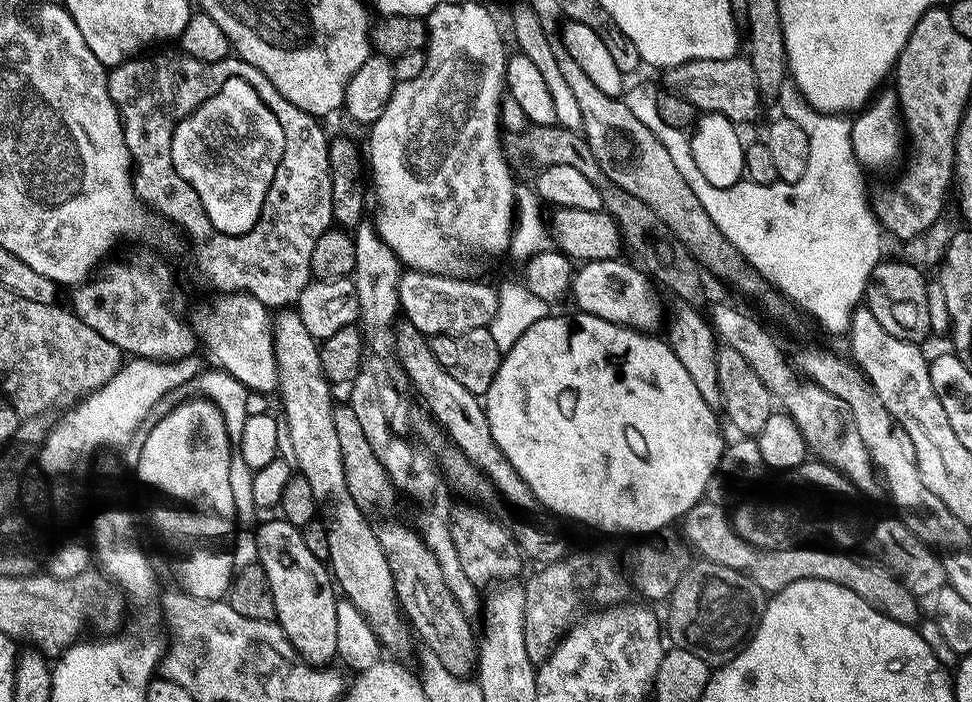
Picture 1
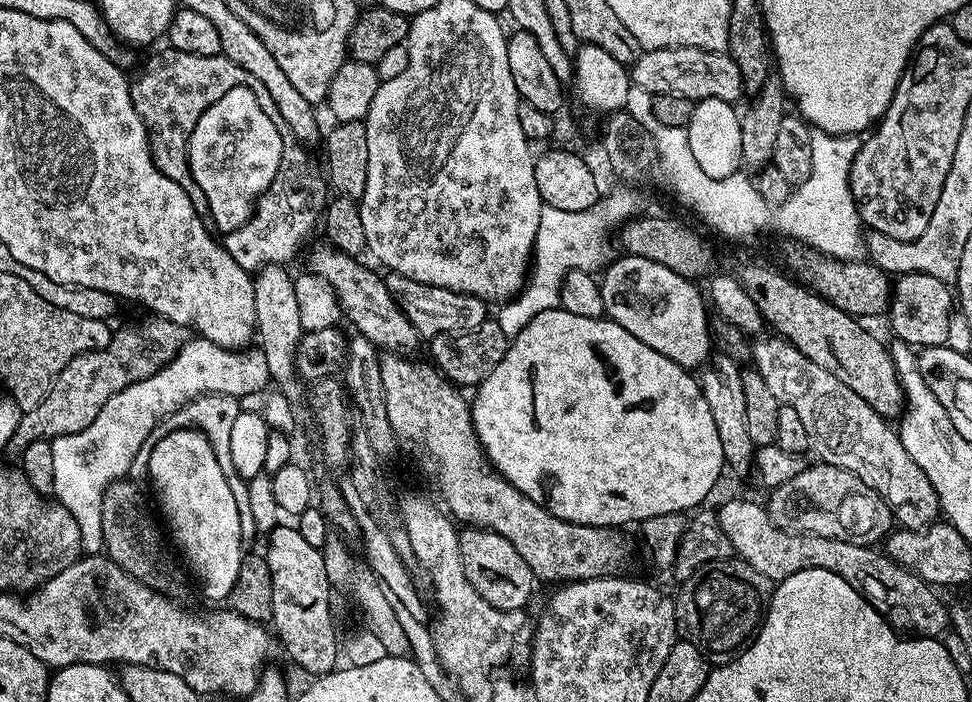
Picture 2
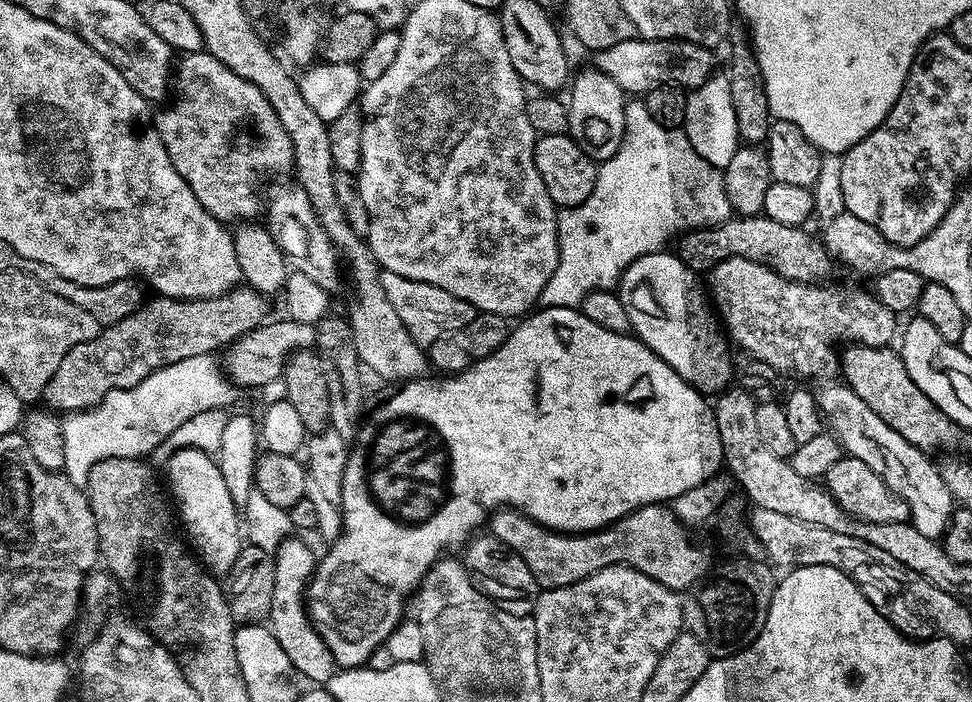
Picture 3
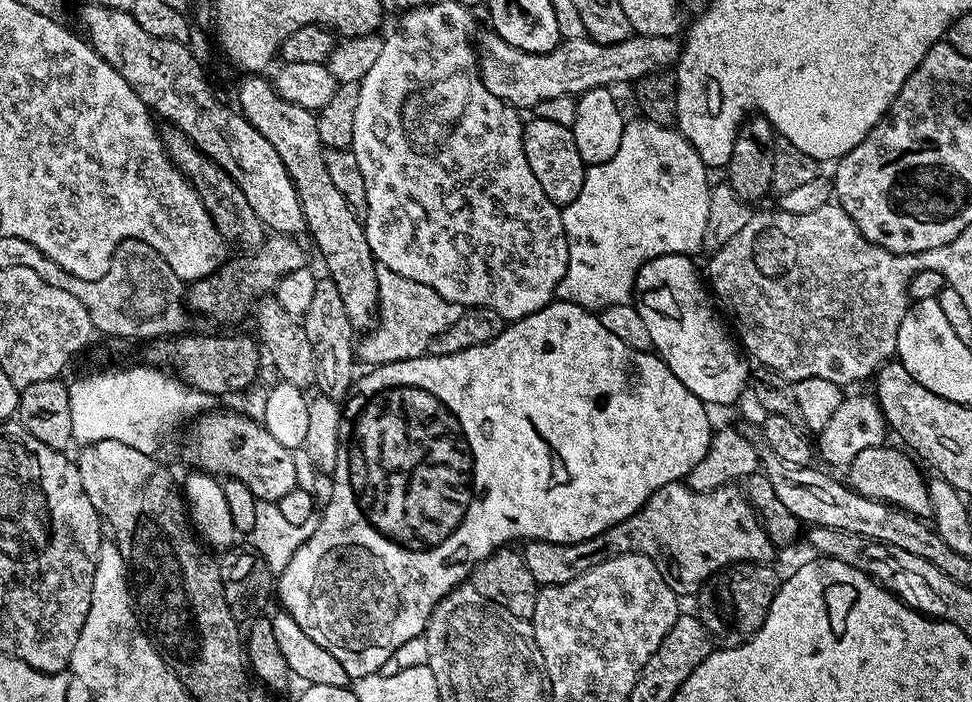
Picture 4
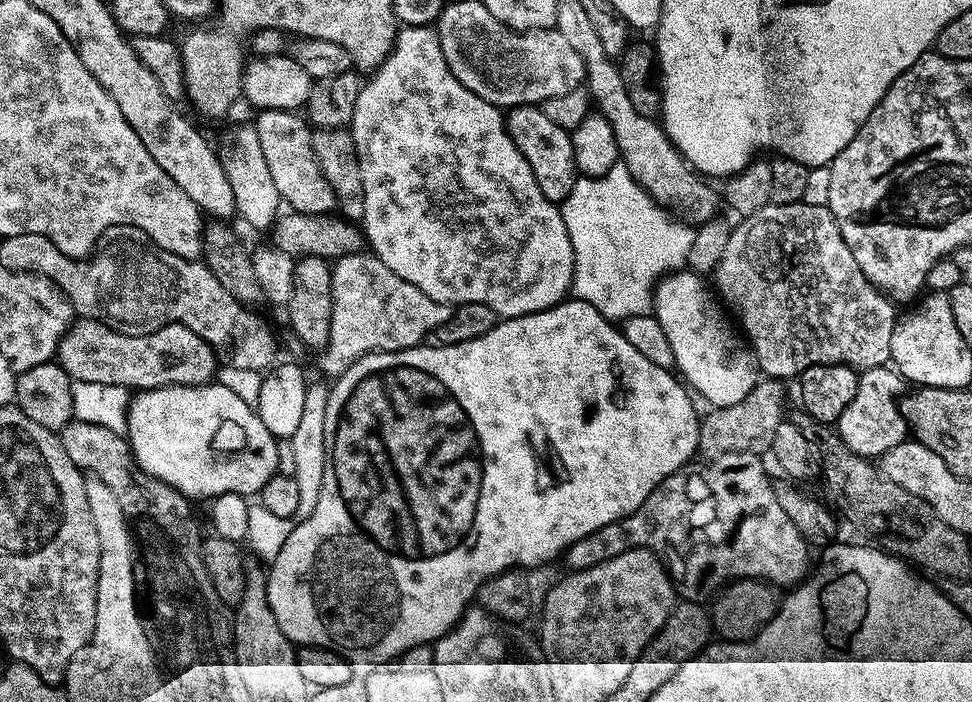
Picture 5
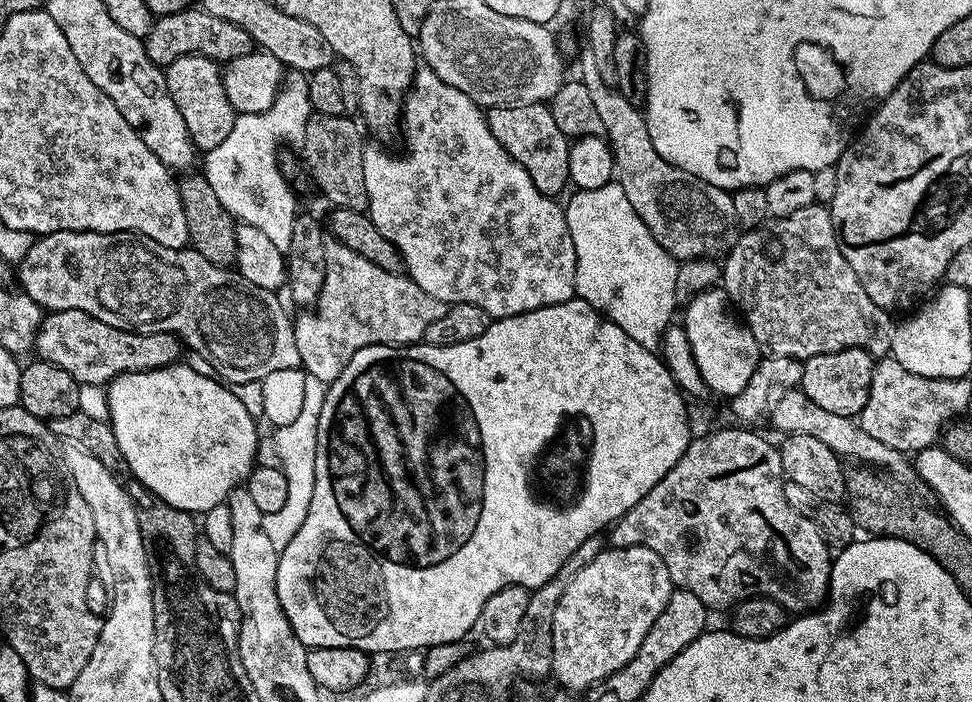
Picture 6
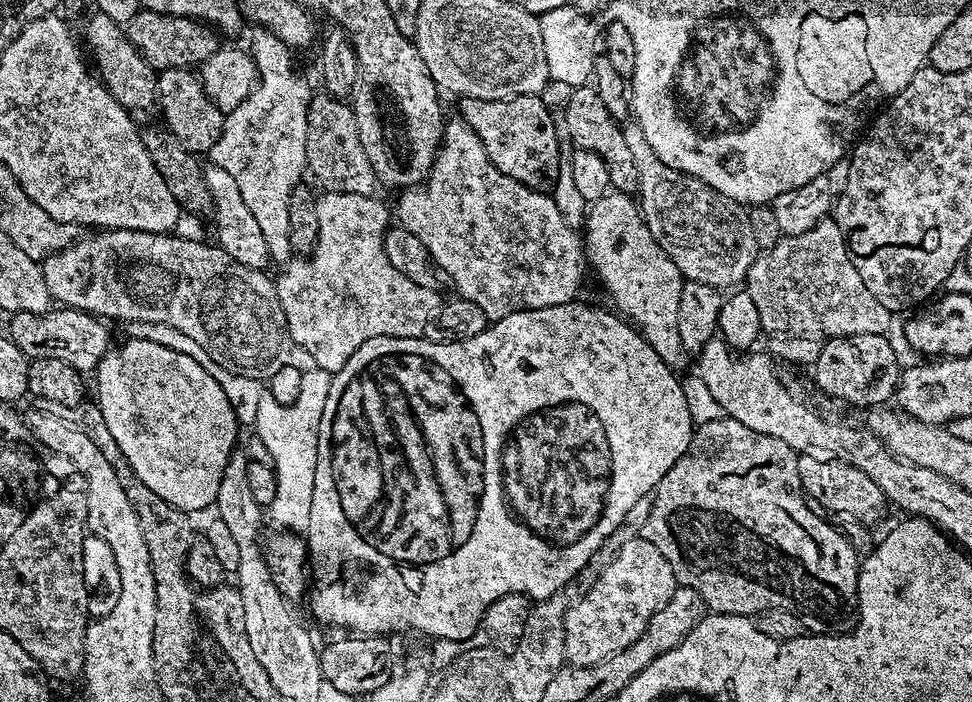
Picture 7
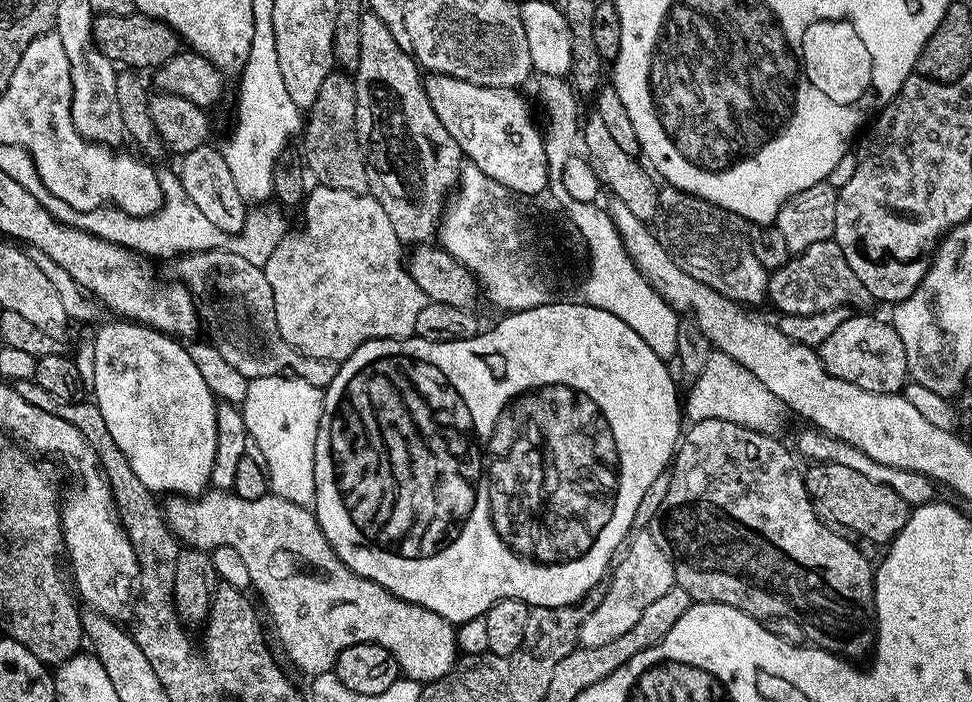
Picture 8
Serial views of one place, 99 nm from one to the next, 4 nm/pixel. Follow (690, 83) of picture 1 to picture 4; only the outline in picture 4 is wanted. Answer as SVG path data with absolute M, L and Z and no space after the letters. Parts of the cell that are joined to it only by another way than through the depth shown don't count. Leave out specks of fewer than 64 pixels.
M633 34L629 40L617 44L599 44L590 39L564 40L557 48L549 52L527 52L510 46L501 36L489 35L488 52L481 51L478 56L480 81L486 86L492 100L503 100L505 104L517 109L535 109L538 102L546 102L546 98L562 98L563 96L579 97L582 92L592 88L608 88L612 84L631 85L641 80L646 74L668 70L680 58L682 44L676 36L642 36Z

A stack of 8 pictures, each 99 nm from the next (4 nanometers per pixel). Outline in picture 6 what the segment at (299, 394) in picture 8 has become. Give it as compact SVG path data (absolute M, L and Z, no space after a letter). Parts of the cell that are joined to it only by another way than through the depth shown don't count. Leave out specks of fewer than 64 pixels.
M307 375L305 378L305 398L302 401L302 412L289 425L275 429L274 441L280 456L280 468L286 474L286 502L278 514L266 514L264 525L270 526L266 532L274 532L276 536L270 540L290 540L298 530L302 530L302 522L306 522L306 510L310 510L310 498L314 498L314 462L318 450L318 414L322 414L322 404L328 393L327 387L318 378Z

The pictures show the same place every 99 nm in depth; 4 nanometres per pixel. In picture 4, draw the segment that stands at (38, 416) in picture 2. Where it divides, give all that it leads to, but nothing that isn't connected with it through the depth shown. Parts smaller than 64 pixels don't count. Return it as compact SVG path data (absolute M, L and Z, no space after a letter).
M279 234L269 235L261 242L258 250L251 254L236 254L236 257L225 259L216 271L211 272L209 276L203 276L200 280L191 281L190 287L186 292L186 304L189 309L192 308L200 316L213 316L220 324L232 324L235 320L240 320L244 315L246 317L253 311L253 305L259 297L271 293L275 289L276 282L285 276L287 272L302 270L309 267L308 252L300 245L299 239L291 236L282 236Z

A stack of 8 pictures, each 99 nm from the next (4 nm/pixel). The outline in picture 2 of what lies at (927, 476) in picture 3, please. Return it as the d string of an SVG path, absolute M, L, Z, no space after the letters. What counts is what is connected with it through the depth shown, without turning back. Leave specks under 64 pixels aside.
M760 334L751 341L751 367L766 381L766 387L780 405L789 404L801 418L808 447L821 464L850 470L866 486L884 497L892 511L892 519L900 528L927 528L941 515L938 494L930 486L930 478L922 474L918 462L906 454L899 431L892 428L846 382L838 382L830 370L822 370L818 362L810 362L791 342L775 334Z

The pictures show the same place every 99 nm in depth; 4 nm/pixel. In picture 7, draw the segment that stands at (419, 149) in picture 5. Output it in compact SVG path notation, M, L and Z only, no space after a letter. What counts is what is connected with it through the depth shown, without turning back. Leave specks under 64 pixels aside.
M453 118L449 124L447 121L443 125L440 146L436 150L436 157L432 160L432 168L429 170L426 179L414 188L403 189L397 196L400 197L396 200L394 216L395 219L396 216L400 219L397 220L399 227L405 228L410 234L414 234L414 238L418 238L418 242L422 242L422 246L427 250L428 259L432 261L435 271L443 279L445 276L456 287L455 295L459 299L474 302L474 306L481 308L482 314L486 314L486 318L490 322L501 320L510 314L529 312L539 308L549 308L559 304L571 304L577 299L576 291L580 288L580 264L582 268L582 244L577 231L568 225L566 218L562 218L558 206L554 206L551 195L547 191L527 188L522 182L502 174L502 170L498 170L498 166L494 166L490 162L482 142L472 130L467 128L463 120Z

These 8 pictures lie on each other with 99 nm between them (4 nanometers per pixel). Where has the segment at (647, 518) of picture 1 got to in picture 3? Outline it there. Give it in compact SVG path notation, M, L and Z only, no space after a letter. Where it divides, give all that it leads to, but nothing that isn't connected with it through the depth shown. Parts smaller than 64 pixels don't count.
M540 308L517 324L520 325L517 328L515 325L509 331L506 342L502 342L502 346L498 346L494 354L482 358L477 364L471 364L465 372L445 375L437 384L428 380L429 378L401 383L397 387L400 389L389 400L384 400L377 406L377 413L367 413L366 420L372 423L372 432L365 434L364 444L363 436L362 439L351 441L345 473L342 474L339 505L343 528L339 541L329 543L326 548L328 553L319 557L316 571L308 581L306 593L308 617L312 619L314 630L320 635L322 642L330 646L330 654L334 654L341 669L367 665L371 661L368 659L385 647L392 632L405 619L404 603L407 600L409 603L410 597L419 589L428 569L445 554L451 553L448 552L451 548L463 549L473 539L477 531L475 528L483 520L485 523L491 513L501 508L515 508L531 520L537 520L548 528L555 528L557 532L595 532L647 504L674 501L680 494L686 494L700 483L706 483L721 471L724 451L722 438L718 438L712 404L704 401L707 399L697 389L685 382L667 362L654 355L635 335L606 330L606 326L590 322L590 318L581 316L574 308Z

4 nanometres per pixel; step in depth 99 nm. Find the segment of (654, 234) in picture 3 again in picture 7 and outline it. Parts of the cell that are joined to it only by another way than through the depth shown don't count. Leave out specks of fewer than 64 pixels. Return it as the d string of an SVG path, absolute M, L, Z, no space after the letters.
M608 190L597 200L591 201L582 225L582 252L586 257L587 267L589 264L596 271L601 286L616 303L615 311L625 317L628 315L633 320L629 321L658 354L658 358L666 362L668 368L680 370L686 359L686 353L677 333L677 305L685 279L681 276L678 266L674 266L674 262L670 262L667 254L654 242L650 230L644 224L643 216L640 215L637 201L629 193Z

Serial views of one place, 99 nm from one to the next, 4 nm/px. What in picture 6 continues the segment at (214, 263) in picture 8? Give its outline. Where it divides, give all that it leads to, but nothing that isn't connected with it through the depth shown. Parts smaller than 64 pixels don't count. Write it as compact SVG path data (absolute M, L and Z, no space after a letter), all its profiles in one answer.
M46 232L33 239L30 250L18 262L18 284L48 312L82 310L128 332L173 333L191 351L208 360L221 381L232 386L262 381L274 370L300 367L298 342L294 342L292 329L294 320L280 305L279 295L245 284L239 272L207 261L191 246L179 251L163 248L134 232Z

